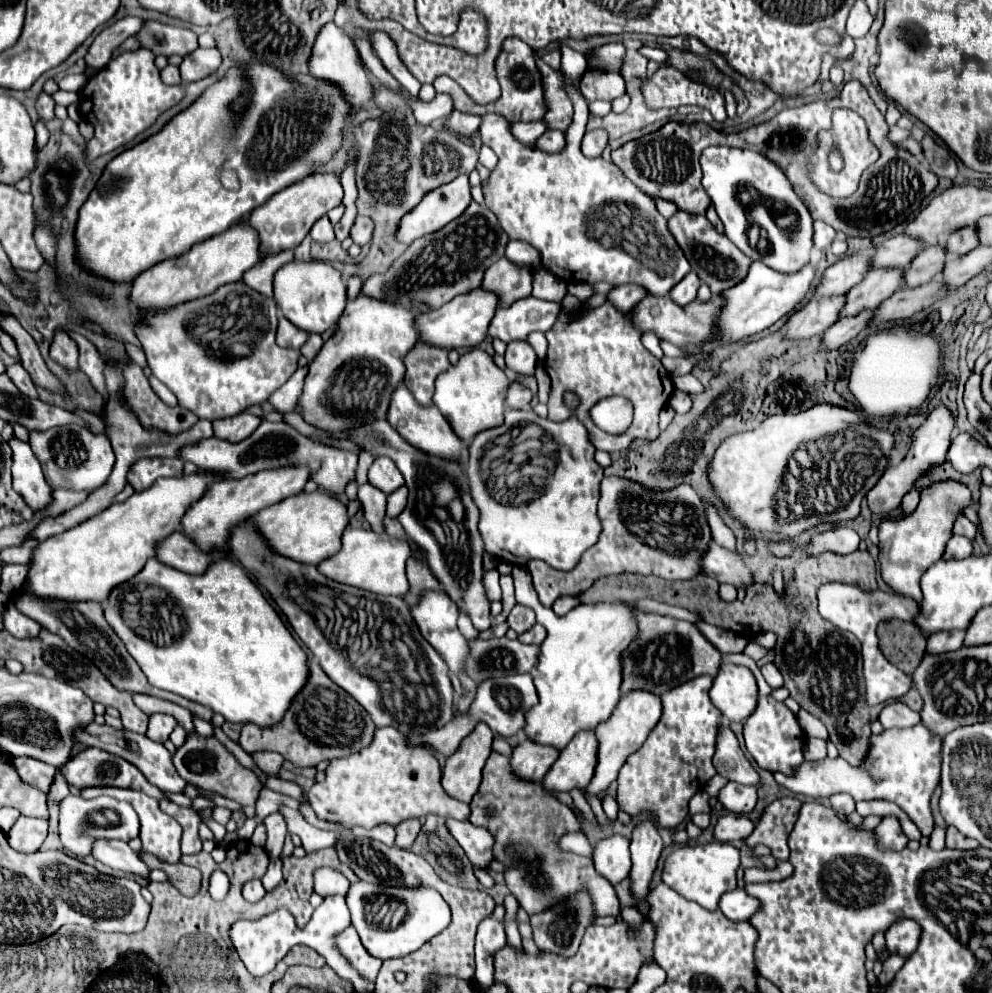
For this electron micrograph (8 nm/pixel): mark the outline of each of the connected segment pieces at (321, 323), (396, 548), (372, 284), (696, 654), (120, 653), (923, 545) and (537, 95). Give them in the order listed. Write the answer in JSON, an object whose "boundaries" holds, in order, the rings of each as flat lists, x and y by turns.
{"boundaries":[[[289,262,277,270,273,288,279,310,285,314,287,320,291,320,305,332,323,334,339,322,347,306,347,284,341,272,325,262]],[[351,528,345,530,341,538,341,550,331,558,325,558,317,564,317,570,341,584,349,584,355,588,363,588,375,594,393,594,403,596,409,590,409,582,405,578,405,562,411,556,409,542,395,540,387,534,375,534,373,530]],[[471,202,469,208,453,222,435,234,427,234,411,242,411,246,407,246,407,250,391,264,387,274,373,274,363,282,361,294,375,296,381,302,395,302,407,310,415,310,417,304,439,308,455,296,479,288,483,272,503,258,507,242,507,234,497,224,495,214,487,210,485,204]],[[637,612,635,620,637,620,635,642,631,642,631,646,623,652,621,694,645,690,661,696,667,690,701,674,707,674,711,678,717,674,721,664,719,650,709,640,703,640,703,634,695,628,695,624,651,612]],[[21,592,15,600,15,606,27,614,29,618,37,620,43,628,51,630,53,634,59,634,73,650,79,650,85,658,89,658,103,674,105,678,117,688,117,690,123,690,123,692,129,692,129,694,147,694,147,696,155,696,155,698,163,698,163,700,169,700,169,702,175,702,183,708,187,708,191,714,211,722,211,716,213,712,207,708,207,706,201,706,197,702,191,702,191,700,185,700,181,696,175,696,171,692,163,692,159,688,153,688,143,670,139,668,139,664,135,662,135,658,131,658,131,654,127,654,127,650,123,648,123,640,117,638,115,630,111,630,109,622,103,618,103,606,99,602,51,602,51,600,35,600,25,592]],[[943,480,921,490,921,502,909,518,887,518,879,524,881,576,897,594,911,596,917,602,921,600,921,574,943,556,945,544,953,536,953,524,957,516,961,516,963,508,971,504,971,490,963,482]],[[507,38,505,50,501,50,499,58,495,60,495,70,497,70,497,80,501,84,501,98,489,104,471,102,471,98,467,98,467,92,459,84,455,84,453,78,435,78,433,86,437,92,449,94,453,98,455,110,461,110,461,112,473,112,481,116,495,112,495,114,503,114,509,122,541,120,545,112,545,102,543,102,543,92,541,92,541,74,535,66,531,46,527,46,521,38]]]}

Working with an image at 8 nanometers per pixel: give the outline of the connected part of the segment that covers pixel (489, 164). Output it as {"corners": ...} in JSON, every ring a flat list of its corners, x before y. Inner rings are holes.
{"corners":[[481,146,481,152,479,152,479,162,485,166,485,168,489,168,489,170,493,170,495,166,497,166,497,156,487,148,487,146]]}

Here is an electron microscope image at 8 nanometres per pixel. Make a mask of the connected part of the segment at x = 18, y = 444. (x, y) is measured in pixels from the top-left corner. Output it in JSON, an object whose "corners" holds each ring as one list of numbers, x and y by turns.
{"corners":[[21,440,9,442,13,450,13,488,23,496,23,500,35,510,45,510,51,506,53,488,47,486,47,480,43,478,39,460,35,458,29,444]]}

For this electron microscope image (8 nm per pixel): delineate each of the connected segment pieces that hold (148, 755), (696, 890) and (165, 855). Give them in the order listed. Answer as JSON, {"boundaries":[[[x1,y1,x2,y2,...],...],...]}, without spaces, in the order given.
{"boundaries":[[[89,724,85,730,75,732,75,740,79,744,101,744,101,750,107,750,109,754,119,754,119,758,127,758,127,762,131,762,133,766,139,766,139,770,143,770,145,778,155,784,157,788,165,790,165,792,173,792,173,794,183,794,187,782,183,778,179,778,179,772,175,770,173,762,171,762,171,754,169,750,161,744,161,742,153,742,143,734,137,732,129,732,129,730,115,730,107,724,99,726,99,724]],[[703,844,703,846,683,846,677,848,667,860,663,868,663,882,671,886,677,894,687,900,697,902,703,908,717,910,721,894,737,887,736,872,740,867,740,853,731,844]],[[99,786,99,788,85,788,81,790,81,796,83,798,97,798,97,796,111,796,111,798,117,798,117,800,125,800,129,802,135,812,139,814,139,820,141,820,141,852,149,852,153,854,157,860,161,862,167,862,167,864,177,864,179,858,181,858,181,850,179,850,179,842,181,842,181,826,177,824,175,818,171,818,169,814,165,814,163,810,159,810,159,802,145,796,143,792,137,792,137,790,129,790,129,788,105,788,105,786]]]}

